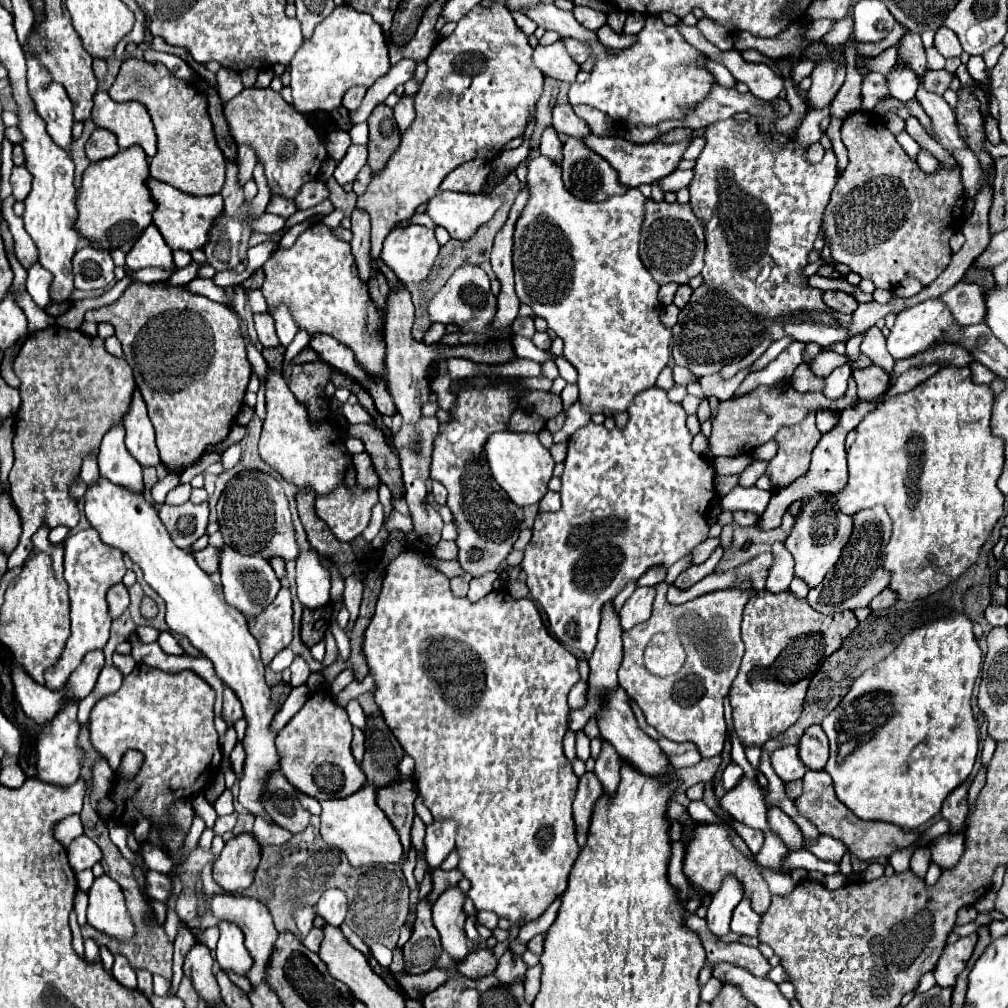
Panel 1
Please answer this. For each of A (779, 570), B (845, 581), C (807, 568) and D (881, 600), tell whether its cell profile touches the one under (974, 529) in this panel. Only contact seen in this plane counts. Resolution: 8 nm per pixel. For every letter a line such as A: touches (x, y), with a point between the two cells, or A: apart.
A: apart
B: touches (889, 538)
C: touches (840, 509)
D: touches (895, 591)

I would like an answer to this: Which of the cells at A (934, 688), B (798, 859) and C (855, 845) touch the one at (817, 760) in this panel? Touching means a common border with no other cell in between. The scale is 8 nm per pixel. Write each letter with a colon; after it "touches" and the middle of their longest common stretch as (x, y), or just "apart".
A: touches (828, 744)
B: apart
C: touches (816, 770)

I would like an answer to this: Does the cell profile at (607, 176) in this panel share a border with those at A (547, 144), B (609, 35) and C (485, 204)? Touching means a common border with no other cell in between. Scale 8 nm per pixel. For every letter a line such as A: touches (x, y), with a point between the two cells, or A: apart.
A: touches (562, 153)
B: apart
C: apart

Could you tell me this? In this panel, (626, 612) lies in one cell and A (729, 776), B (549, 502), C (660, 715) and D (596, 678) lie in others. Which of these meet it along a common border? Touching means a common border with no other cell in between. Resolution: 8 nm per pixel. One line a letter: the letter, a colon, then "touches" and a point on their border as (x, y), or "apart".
A: apart
B: apart
C: touches (650, 613)
D: touches (620, 622)

